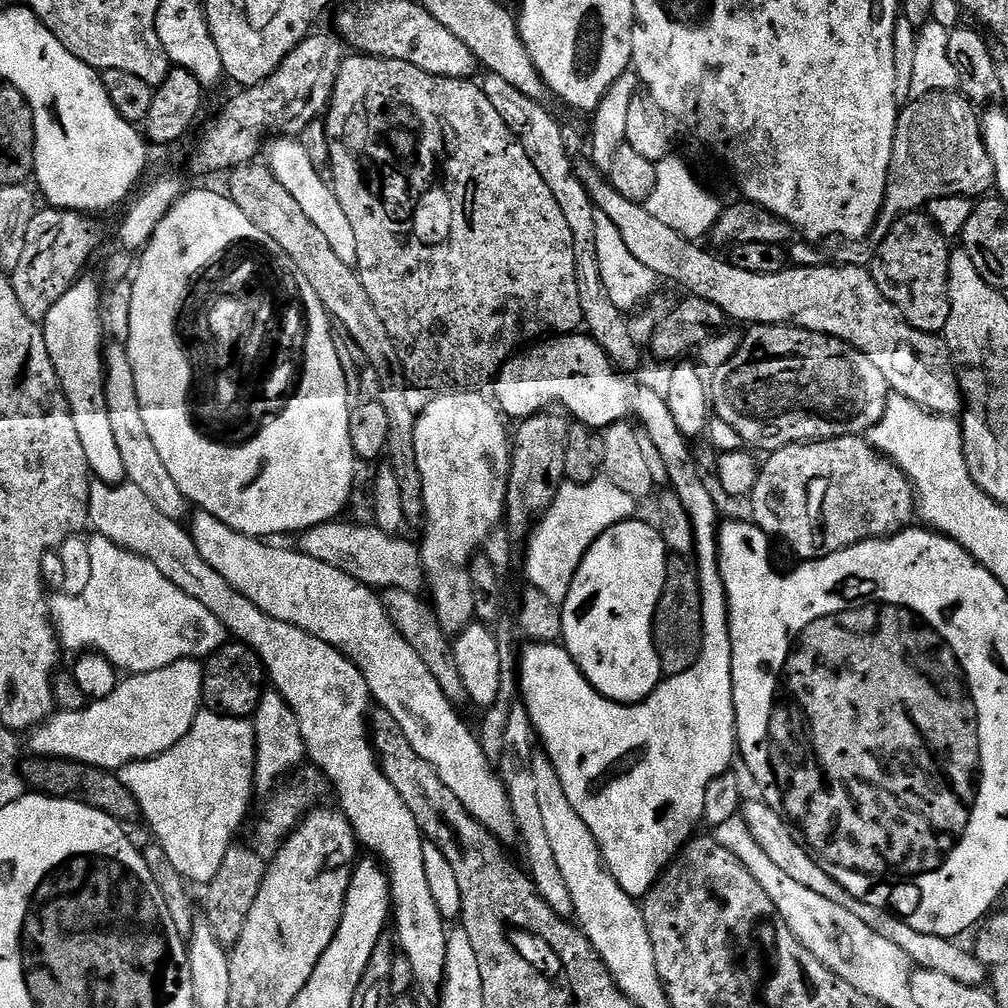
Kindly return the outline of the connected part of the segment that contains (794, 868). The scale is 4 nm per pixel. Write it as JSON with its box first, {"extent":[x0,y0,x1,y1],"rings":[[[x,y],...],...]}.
{"extent":[742,800,986,986],"rings":[[[756,800],[753,804],[748,802],[743,805],[742,818],[750,826],[750,834],[754,834],[754,838],[758,838],[758,846],[762,846],[766,850],[766,854],[770,854],[770,858],[774,862],[778,862],[778,866],[782,866],[782,870],[786,870],[786,874],[790,874],[790,878],[794,878],[794,882],[806,886],[806,890],[814,890],[814,894],[822,894],[822,898],[830,898],[830,902],[834,902],[838,906],[850,910],[858,918],[862,918],[862,922],[866,922],[866,926],[870,926],[870,930],[882,934],[882,938],[886,938],[888,942],[894,942],[907,953],[915,965],[938,970],[942,974],[950,974],[950,978],[963,984],[980,986],[985,983],[986,969],[984,963],[976,957],[975,951],[968,949],[967,952],[966,949],[956,945],[959,943],[944,940],[941,936],[922,934],[911,928],[905,920],[901,920],[889,909],[870,906],[856,898],[854,894],[850,894],[850,890],[846,890],[836,882],[816,861],[816,857],[808,851],[802,843],[801,837],[794,831],[793,825],[779,811],[777,812],[770,805]]]}

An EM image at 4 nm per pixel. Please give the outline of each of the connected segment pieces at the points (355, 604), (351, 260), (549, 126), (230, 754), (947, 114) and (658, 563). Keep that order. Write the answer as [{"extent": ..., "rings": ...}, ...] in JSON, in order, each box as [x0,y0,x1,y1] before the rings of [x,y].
[{"extent":[190,511,518,838],"rings":[[[197,511],[195,515],[191,517],[193,520],[190,523],[192,539],[202,558],[206,558],[210,566],[214,566],[232,586],[246,594],[246,598],[250,598],[266,614],[322,638],[322,642],[334,646],[343,656],[353,660],[358,671],[366,678],[371,699],[375,703],[377,700],[381,709],[396,717],[402,730],[410,738],[414,750],[418,750],[418,754],[426,758],[426,762],[430,762],[434,770],[438,770],[442,782],[446,782],[446,786],[454,790],[469,814],[490,829],[497,838],[517,831],[518,825],[512,813],[508,789],[505,788],[504,780],[497,773],[496,776],[492,773],[493,765],[483,752],[477,733],[472,733],[464,725],[463,718],[456,713],[459,712],[457,705],[446,698],[430,666],[422,662],[418,650],[414,650],[414,646],[410,646],[410,642],[400,633],[400,627],[392,621],[392,615],[384,607],[383,599],[373,589],[356,580],[350,573],[343,572],[341,568],[310,558],[299,550],[291,552],[288,548],[271,548],[268,545],[271,543],[242,534],[214,518],[209,512]]]},{"extent":[262,134,360,265],"rings":[[[288,134],[281,135],[279,138],[281,140],[267,141],[262,152],[263,163],[274,174],[274,178],[278,178],[282,186],[286,186],[286,190],[293,195],[298,206],[302,206],[310,222],[314,222],[314,226],[322,230],[330,246],[338,253],[338,258],[342,258],[342,262],[355,265],[360,258],[358,238],[354,234],[354,226],[350,226],[350,218],[346,218],[346,213],[342,211],[342,202],[338,202],[335,187],[324,181],[325,173],[319,172],[314,162],[310,160],[303,139],[293,138]]]},{"extent":[482,74,640,370],"rings":[[[495,74],[485,75],[482,87],[486,98],[494,102],[494,110],[502,114],[506,126],[522,142],[526,154],[530,154],[530,162],[542,174],[542,182],[550,186],[550,194],[562,206],[562,214],[570,226],[570,234],[574,234],[574,254],[578,262],[578,288],[582,298],[582,312],[584,324],[593,340],[605,348],[609,356],[621,369],[632,370],[640,360],[640,348],[632,337],[632,328],[628,325],[625,309],[619,308],[612,300],[606,288],[606,282],[602,278],[602,270],[598,258],[598,242],[596,241],[596,217],[598,209],[592,203],[592,196],[586,190],[586,186],[574,171],[574,159],[568,153],[568,144],[564,141],[564,132],[560,124],[540,105],[541,101],[535,96],[527,96],[518,90],[506,78]]]},{"extent":[119,710,256,886],"rings":[[[202,710],[192,729],[170,750],[149,760],[139,760],[119,769],[120,781],[138,798],[138,806],[150,832],[159,841],[172,865],[193,885],[207,886],[222,867],[222,858],[237,839],[236,831],[248,816],[256,783],[256,725],[251,719]]]},{"extent":[883,90,996,221],"rings":[[[944,90],[928,96],[921,104],[912,104],[902,112],[902,127],[899,129],[892,151],[892,170],[888,182],[888,195],[884,201],[883,219],[895,221],[901,214],[915,212],[931,205],[934,200],[947,196],[977,198],[993,191],[996,182],[994,162],[984,142],[981,117],[976,116],[973,101],[956,90]]]},{"extent":[562,518,670,704],"rings":[[[641,518],[624,520],[621,524],[615,524],[605,536],[600,537],[580,563],[580,569],[576,572],[576,580],[572,583],[572,591],[568,593],[568,599],[563,601],[562,611],[564,615],[564,633],[562,637],[563,647],[568,649],[572,655],[572,661],[579,666],[581,674],[594,685],[607,700],[613,700],[616,704],[643,704],[649,696],[655,693],[656,688],[662,683],[664,676],[664,663],[660,660],[660,650],[658,647],[658,613],[662,608],[662,601],[666,596],[666,589],[670,583],[670,571],[668,572],[668,556],[670,549],[662,538],[659,528],[655,523],[648,524]]]}]

